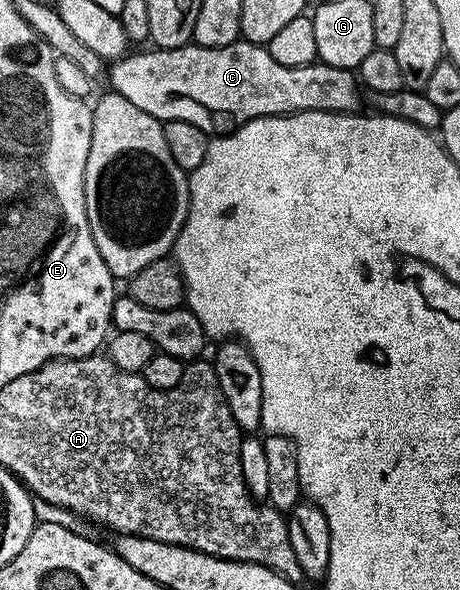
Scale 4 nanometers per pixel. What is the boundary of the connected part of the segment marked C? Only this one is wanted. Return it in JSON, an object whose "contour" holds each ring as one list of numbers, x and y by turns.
{"contour":[[239,39,224,47,203,45,181,45,179,49,150,47,147,53,129,52,118,58,108,69,108,82,113,92,124,95,128,103,148,111,157,121,183,121,200,127,200,131,211,135,225,135,254,121,258,117,284,117,287,113,304,111,328,111,329,113,353,113,358,106,360,82,351,70,315,63,304,67,284,67,272,59,269,48,253,45]]}

